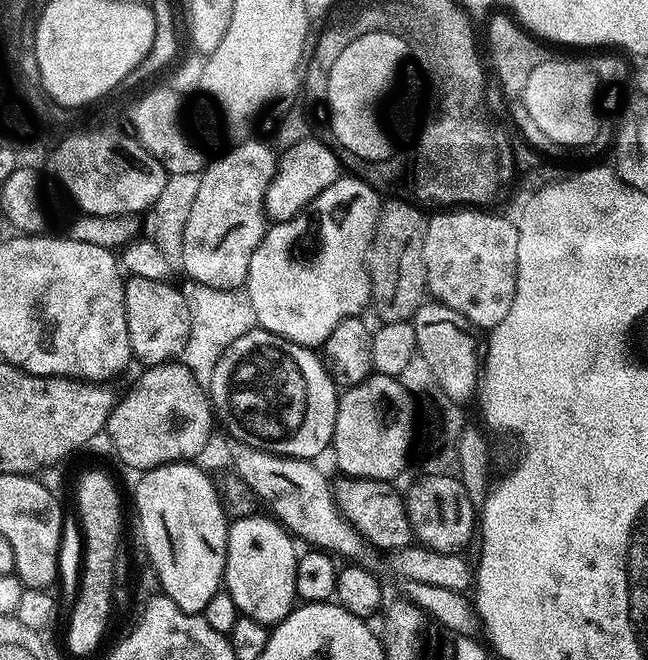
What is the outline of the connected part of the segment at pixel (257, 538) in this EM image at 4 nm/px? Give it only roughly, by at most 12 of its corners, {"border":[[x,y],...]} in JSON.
{"border":[[271,515],[228,525],[223,587],[275,626],[297,603],[297,545]]}

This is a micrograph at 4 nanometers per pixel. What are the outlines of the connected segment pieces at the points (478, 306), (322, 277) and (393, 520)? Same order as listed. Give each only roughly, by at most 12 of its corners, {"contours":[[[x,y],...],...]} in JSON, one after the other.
{"contours":[[[427,217],[428,292],[491,330],[510,314],[518,227]],[[342,174],[254,250],[257,325],[316,350],[372,304],[381,193]],[[340,478],[343,516],[377,550],[414,540],[405,497],[387,480]]]}

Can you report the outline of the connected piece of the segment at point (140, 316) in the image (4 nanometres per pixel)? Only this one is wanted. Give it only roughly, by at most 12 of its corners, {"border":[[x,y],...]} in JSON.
{"border":[[129,275],[132,355],[145,365],[181,355],[188,298],[167,279]]}

